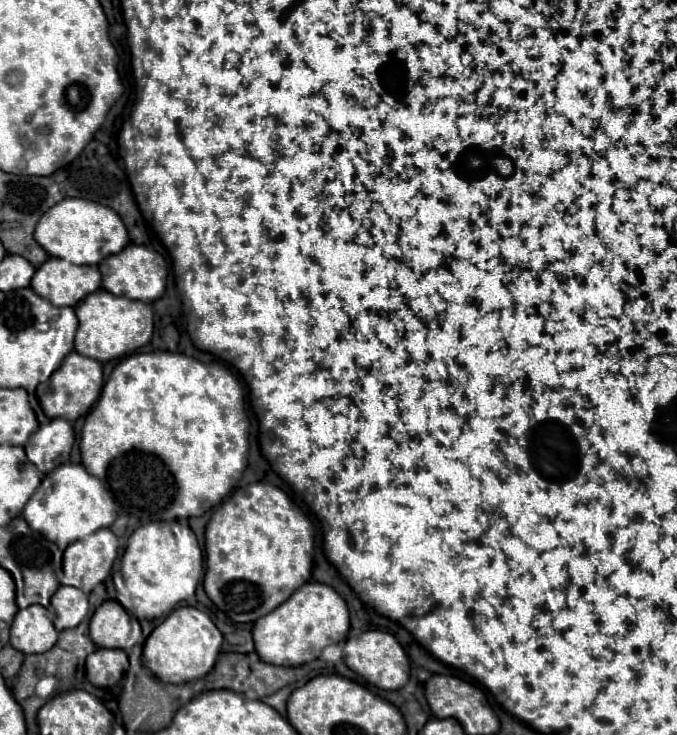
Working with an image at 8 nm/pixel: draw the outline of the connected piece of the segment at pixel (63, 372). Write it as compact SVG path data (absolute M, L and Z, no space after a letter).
M70 352L66 356L66 362L62 362L62 366L46 382L38 384L36 394L38 394L44 414L48 418L66 418L68 422L74 422L76 418L84 416L92 408L92 404L100 396L102 384L104 384L102 382L102 366L88 356Z

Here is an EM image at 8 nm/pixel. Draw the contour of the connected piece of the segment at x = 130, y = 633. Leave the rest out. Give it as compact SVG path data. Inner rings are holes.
M116 600L102 602L90 618L90 636L98 648L131 649L141 639L139 622L133 623L126 610Z

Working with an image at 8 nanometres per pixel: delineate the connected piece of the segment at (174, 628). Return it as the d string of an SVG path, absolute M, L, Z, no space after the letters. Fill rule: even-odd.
M176 608L148 638L142 652L142 664L166 684L184 684L206 676L215 665L222 646L222 634L208 614L198 608Z

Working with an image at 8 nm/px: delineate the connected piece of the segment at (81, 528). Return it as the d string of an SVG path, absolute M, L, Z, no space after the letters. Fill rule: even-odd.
M66 462L44 476L42 484L24 506L22 516L32 530L40 532L46 540L64 550L68 544L92 534L94 530L108 528L116 520L116 508L98 478L88 474L82 464Z

